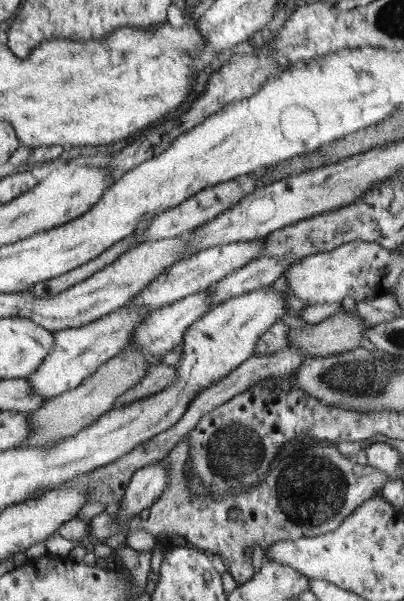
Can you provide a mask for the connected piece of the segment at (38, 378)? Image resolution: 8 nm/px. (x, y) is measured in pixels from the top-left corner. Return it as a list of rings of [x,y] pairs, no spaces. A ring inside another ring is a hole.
[[[119,309],[81,327],[52,332],[54,346],[46,359],[27,379],[32,385],[32,392],[44,398],[61,395],[77,387],[108,359],[119,355],[126,346],[130,345],[134,337],[134,329],[139,322],[147,318],[148,313],[141,313],[139,309]]]

